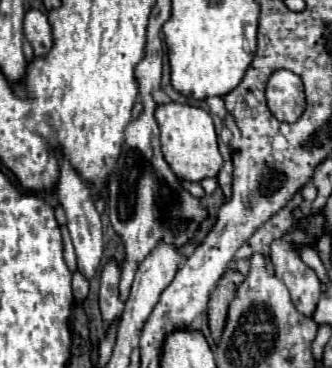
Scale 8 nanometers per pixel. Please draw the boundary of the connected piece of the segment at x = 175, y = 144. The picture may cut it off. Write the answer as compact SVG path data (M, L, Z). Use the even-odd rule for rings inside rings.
M170 102L156 108L156 120L160 126L160 142L164 158L178 178L200 182L202 178L214 178L218 174L222 166L222 156L218 152L212 116L204 108Z

